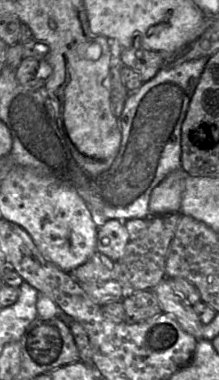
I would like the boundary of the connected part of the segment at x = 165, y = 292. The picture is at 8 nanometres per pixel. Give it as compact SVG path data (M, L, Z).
M164 278L152 291L155 293L163 313L171 315L186 332L197 340L203 339L203 323L192 305L173 288L170 279Z

